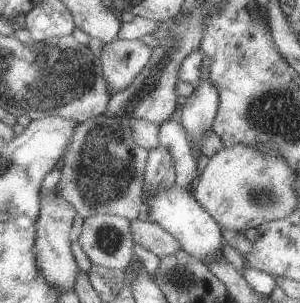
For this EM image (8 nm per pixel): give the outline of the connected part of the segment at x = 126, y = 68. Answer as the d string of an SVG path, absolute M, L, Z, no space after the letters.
M115 39L103 45L105 76L115 92L131 87L155 55L155 48L146 41Z

